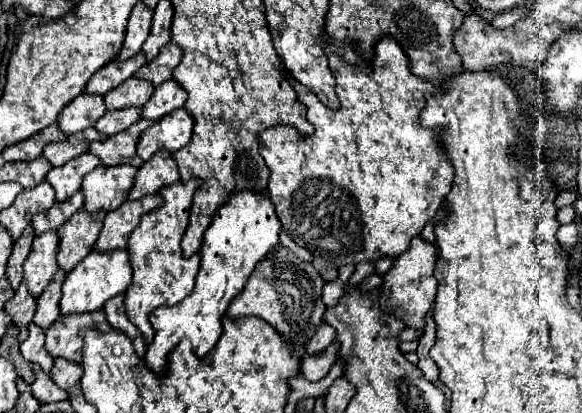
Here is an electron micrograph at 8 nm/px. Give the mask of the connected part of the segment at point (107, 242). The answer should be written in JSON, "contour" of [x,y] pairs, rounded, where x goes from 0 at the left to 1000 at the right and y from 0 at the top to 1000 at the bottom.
{"contour":[[[247,475],[241,484],[216,484],[206,504],[192,508],[179,528],[179,547],[172,557],[172,571],[162,591],[165,610],[189,610],[203,600],[216,600],[220,571],[227,552],[241,538],[241,523],[271,504],[278,494],[275,475]]]}

